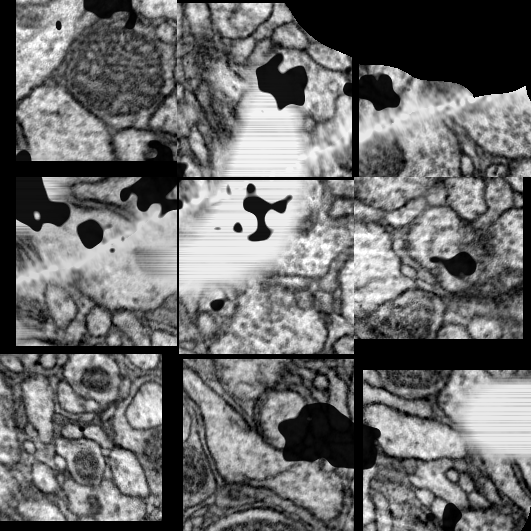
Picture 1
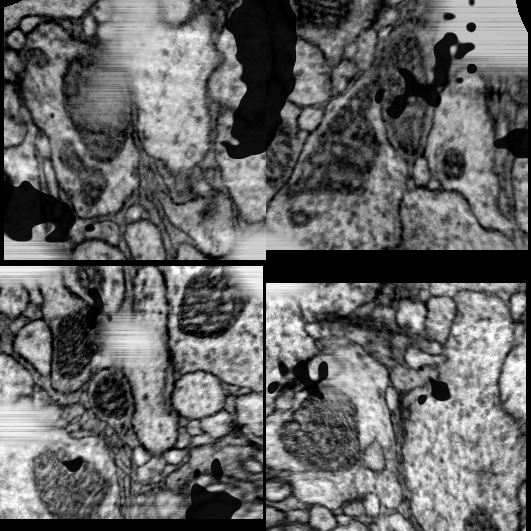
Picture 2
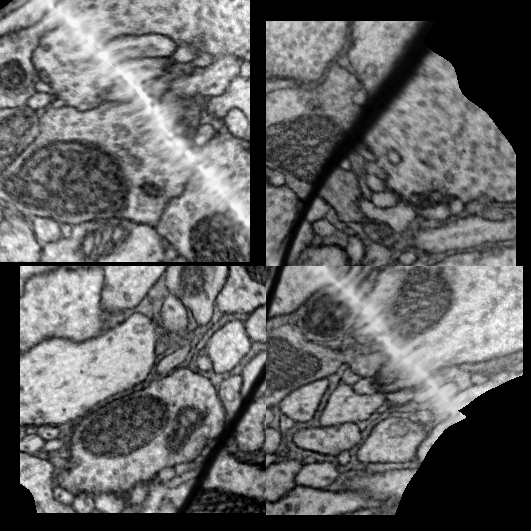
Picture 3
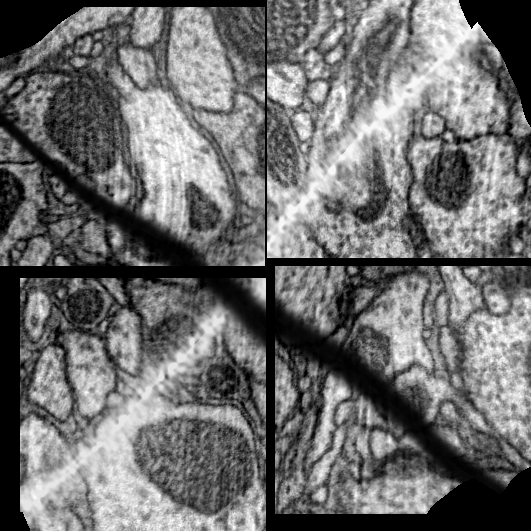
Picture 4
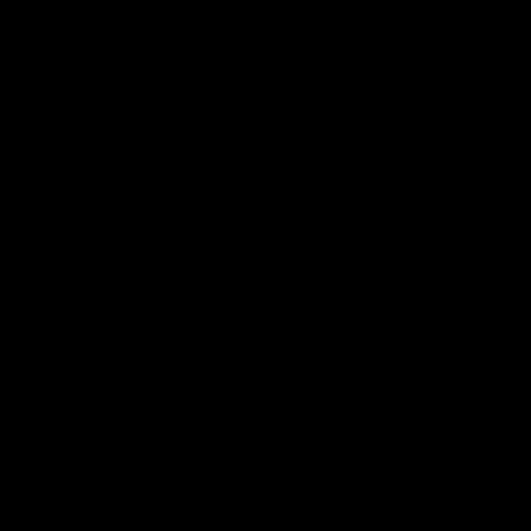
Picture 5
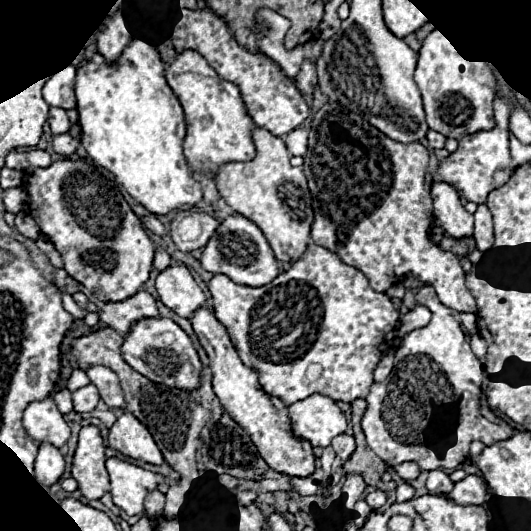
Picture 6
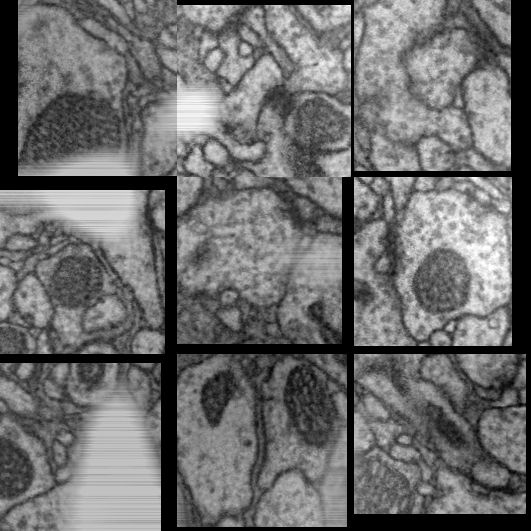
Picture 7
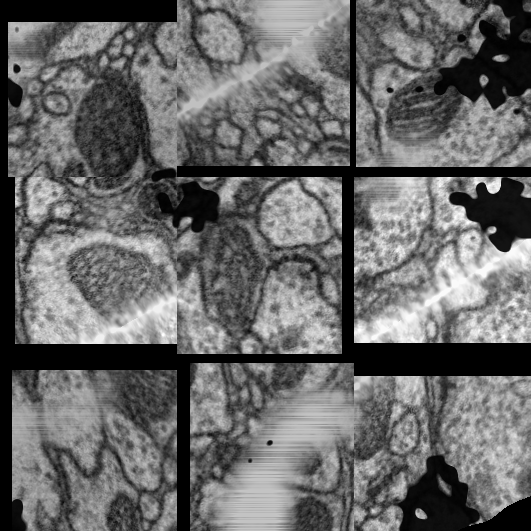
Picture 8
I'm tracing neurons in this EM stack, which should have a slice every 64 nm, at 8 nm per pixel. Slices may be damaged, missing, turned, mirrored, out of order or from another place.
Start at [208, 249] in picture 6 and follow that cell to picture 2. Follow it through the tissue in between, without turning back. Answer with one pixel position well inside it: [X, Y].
[210, 224]

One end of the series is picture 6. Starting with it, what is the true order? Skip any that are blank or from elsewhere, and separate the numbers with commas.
6, 3, 2, 8, 4, 7, 1

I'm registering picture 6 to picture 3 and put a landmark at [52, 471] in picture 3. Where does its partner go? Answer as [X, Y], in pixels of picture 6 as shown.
[28, 143]

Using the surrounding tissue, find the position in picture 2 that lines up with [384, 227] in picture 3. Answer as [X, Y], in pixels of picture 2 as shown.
[173, 483]

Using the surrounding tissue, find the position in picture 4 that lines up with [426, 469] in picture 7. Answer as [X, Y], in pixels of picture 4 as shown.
[339, 21]

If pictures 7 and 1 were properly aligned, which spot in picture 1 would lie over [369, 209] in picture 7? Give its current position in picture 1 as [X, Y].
[375, 228]

